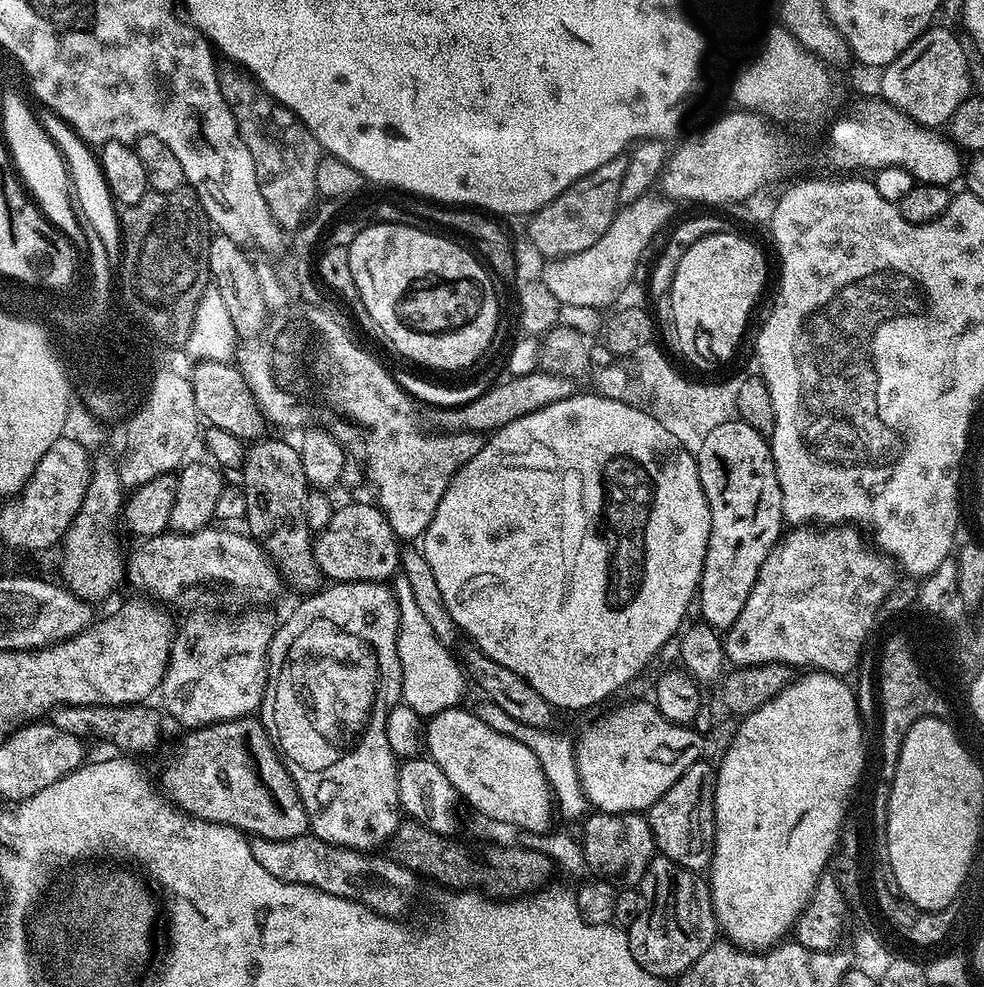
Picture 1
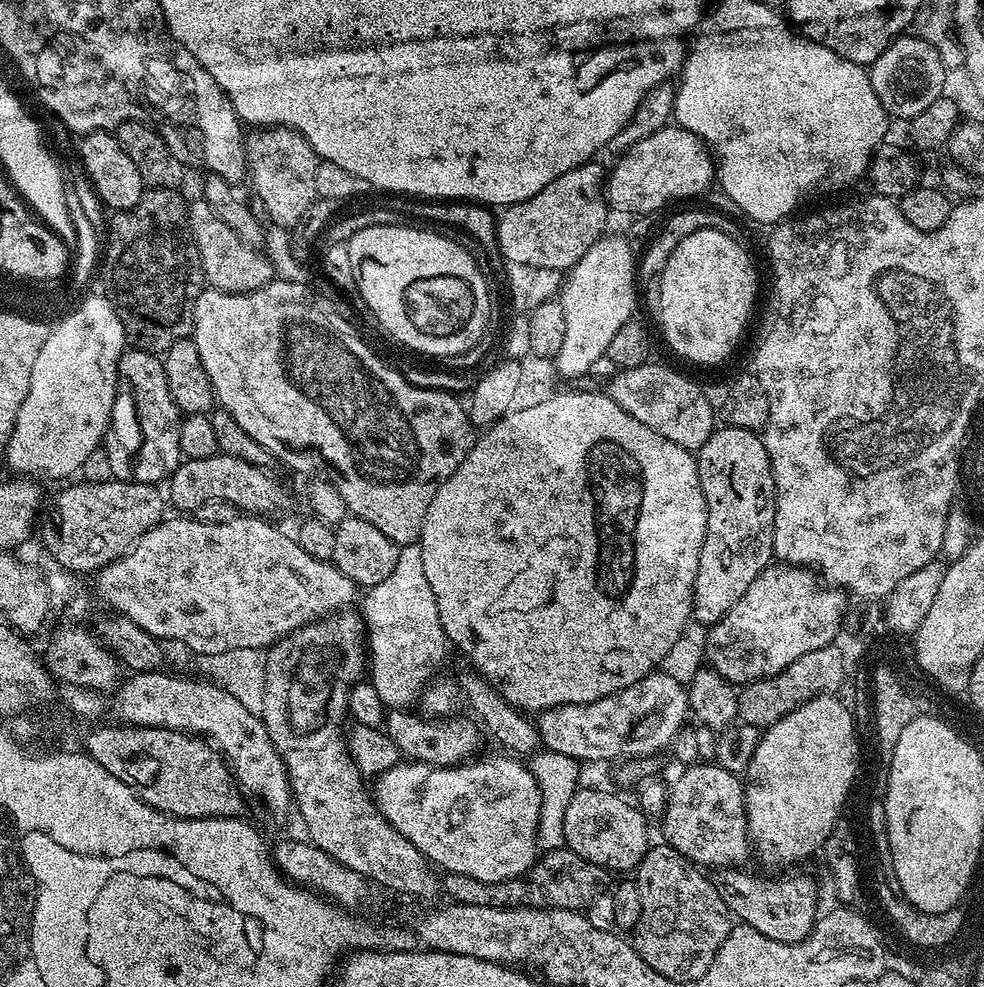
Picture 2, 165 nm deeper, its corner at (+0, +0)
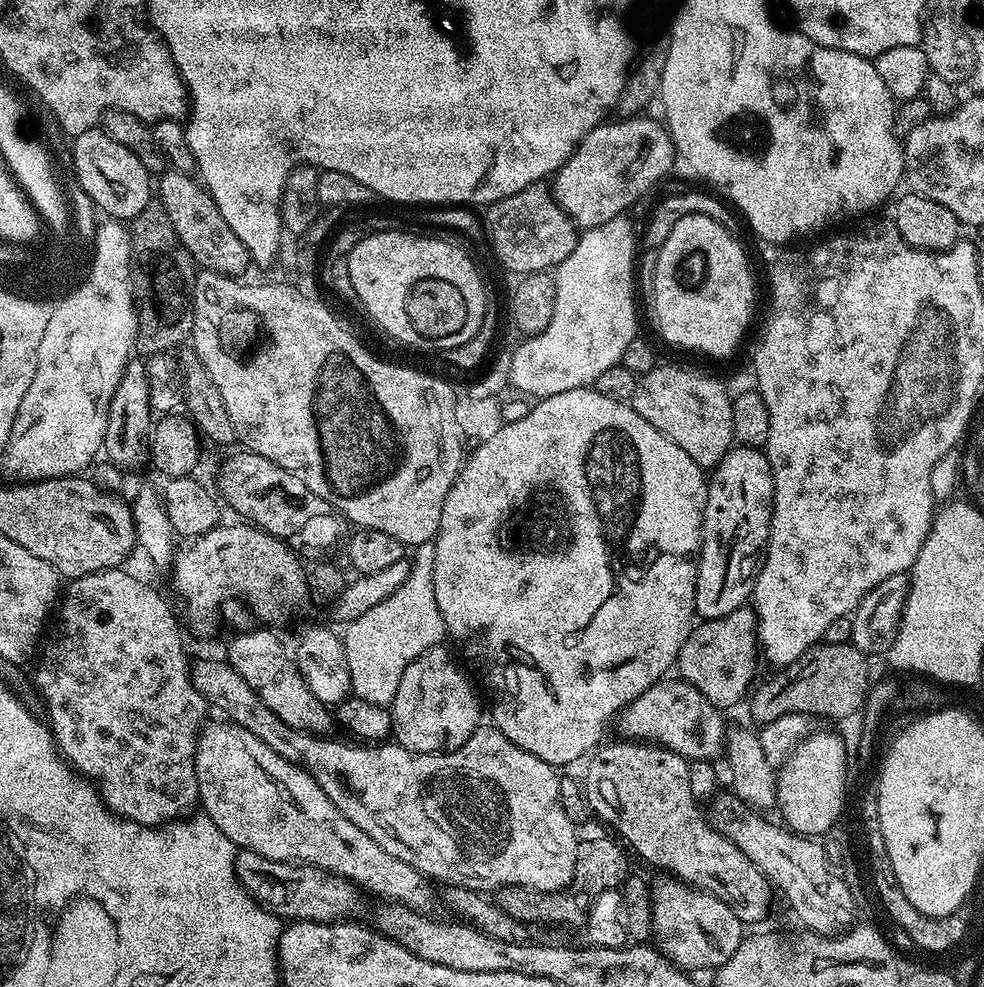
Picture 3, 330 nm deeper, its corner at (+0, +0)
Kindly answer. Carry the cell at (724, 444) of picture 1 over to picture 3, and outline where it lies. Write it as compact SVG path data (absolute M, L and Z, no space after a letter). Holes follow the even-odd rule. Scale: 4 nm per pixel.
M733 446L711 469L704 530L696 570L696 616L722 618L745 607L756 584L758 561L772 526L772 467L760 448Z

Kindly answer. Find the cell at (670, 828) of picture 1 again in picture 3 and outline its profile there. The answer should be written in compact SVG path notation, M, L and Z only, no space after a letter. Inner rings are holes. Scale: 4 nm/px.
M731 790L721 791L713 796L706 808L706 819L715 831L720 832L758 870L777 893L788 899L792 912L804 923L803 927L819 936L835 936L853 927L858 909L851 897L850 890L839 871L829 863L823 843L811 836L802 836L787 827L767 820L746 802L742 802ZM780 827L780 828L779 828Z

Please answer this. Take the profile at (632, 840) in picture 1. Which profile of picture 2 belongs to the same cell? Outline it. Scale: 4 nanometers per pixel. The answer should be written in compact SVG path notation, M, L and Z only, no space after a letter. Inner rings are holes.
M584 786L578 789L566 808L563 818L565 845L579 857L609 872L626 874L639 867L651 848L648 823L647 815L637 805L631 805L612 792Z

